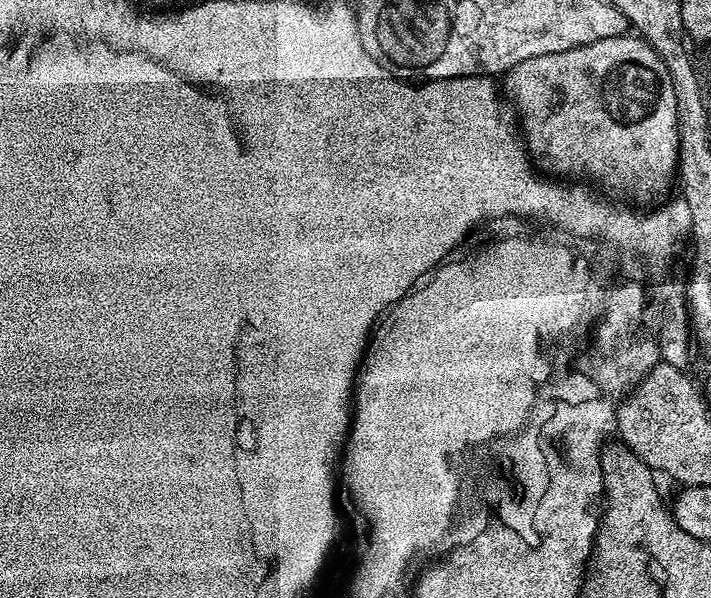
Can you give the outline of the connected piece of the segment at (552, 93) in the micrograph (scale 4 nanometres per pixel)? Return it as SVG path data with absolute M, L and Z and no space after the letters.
M625 34L618 38L602 38L598 42L574 46L574 50L562 50L558 54L542 54L534 58L526 58L509 68L503 80L502 92L510 101L515 115L518 117L518 128L524 137L524 143L532 158L541 165L544 163L549 168L549 170L547 169L549 173L562 172L566 176L589 176L592 180L604 183L610 191L621 192L621 197L630 198L626 196L633 196L636 200L652 200L659 191L662 192L669 186L671 180L673 183L675 172L680 163L678 98L674 96L674 82L670 80L670 70L666 68L666 62L643 36Z

